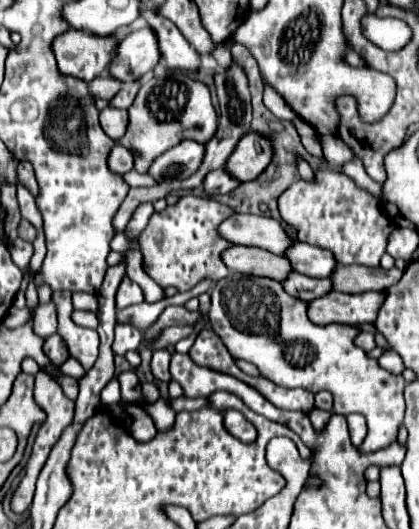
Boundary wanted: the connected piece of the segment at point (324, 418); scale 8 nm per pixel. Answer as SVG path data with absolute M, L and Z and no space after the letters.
M312 409L312 413L310 413L310 421L312 421L312 425L314 425L314 429L316 429L316 431L322 431L322 429L326 427L328 419L330 419L330 413L328 413L328 411Z

